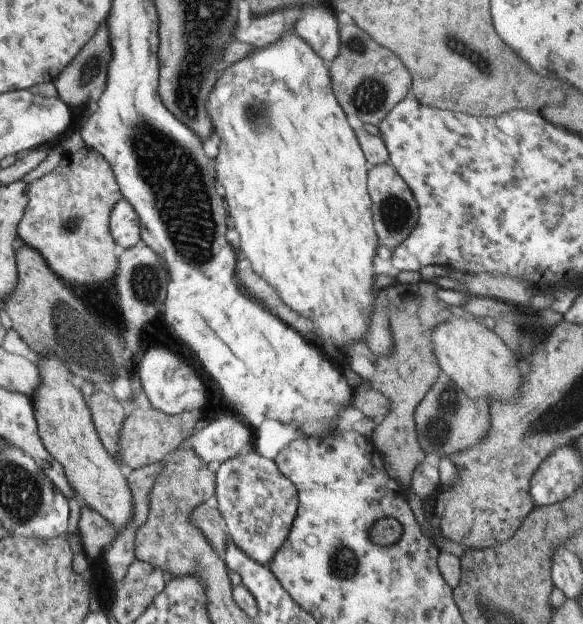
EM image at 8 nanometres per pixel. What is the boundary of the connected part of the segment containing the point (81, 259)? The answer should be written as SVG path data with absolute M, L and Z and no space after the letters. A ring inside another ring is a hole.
M83 146L74 153L65 153L57 167L49 174L28 184L28 202L23 218L17 224L19 242L34 248L46 260L55 276L59 276L67 286L97 286L113 282L119 266L120 249L110 232L110 216L113 207L121 198L113 168L100 152Z

